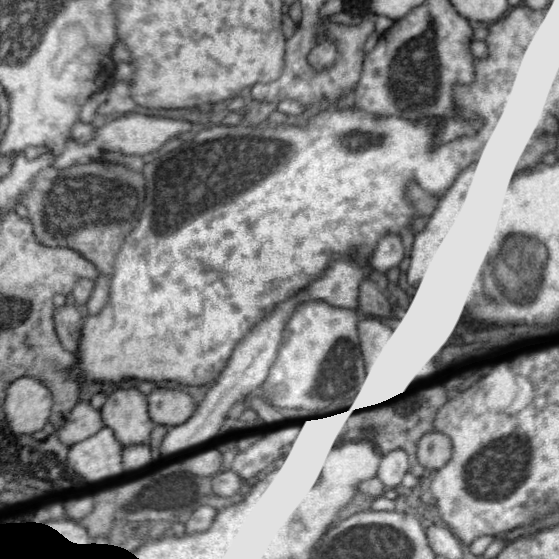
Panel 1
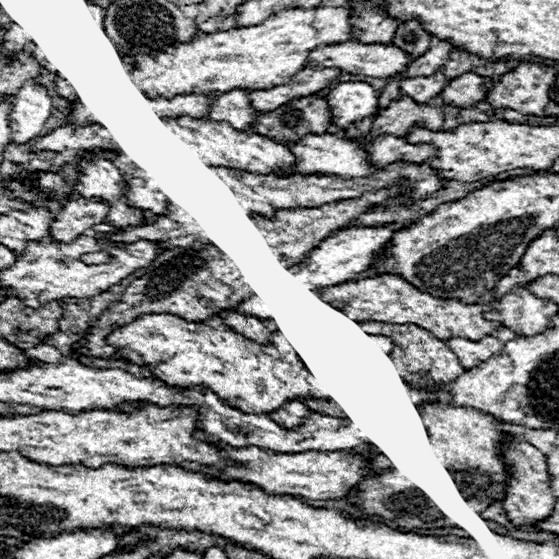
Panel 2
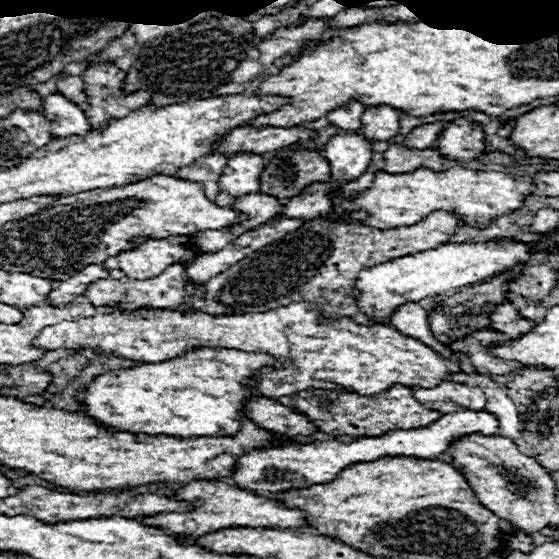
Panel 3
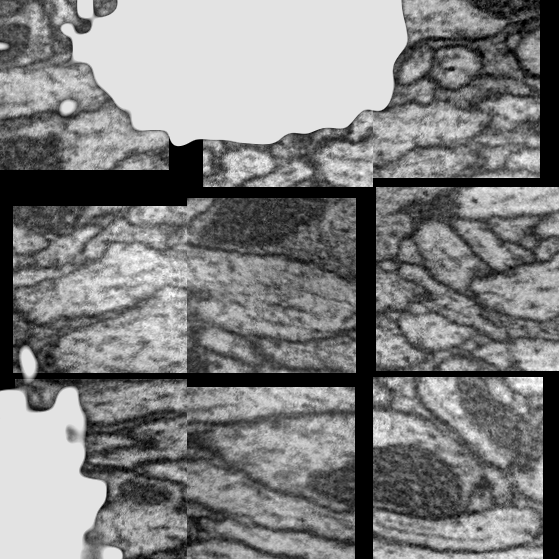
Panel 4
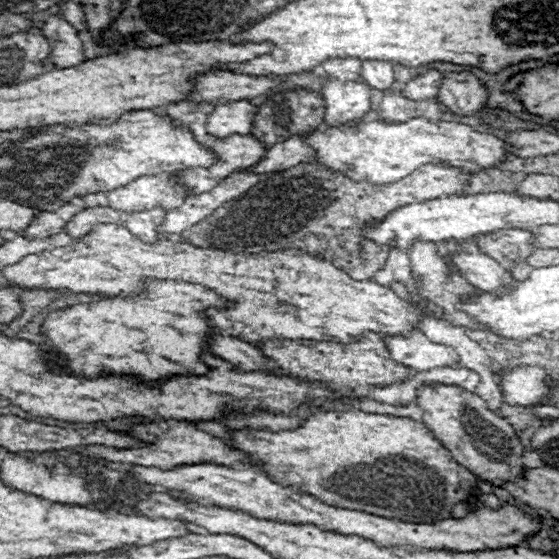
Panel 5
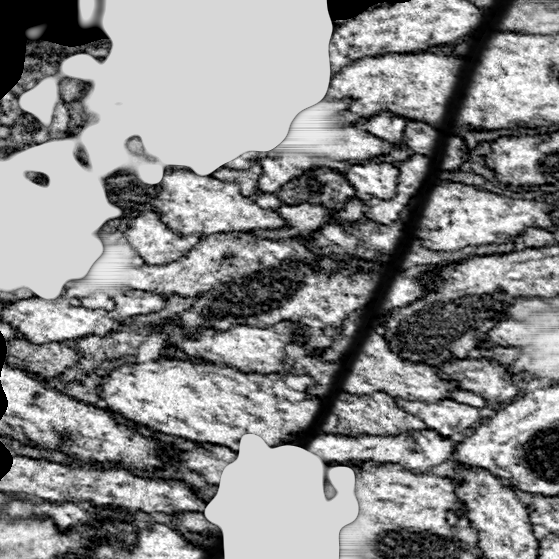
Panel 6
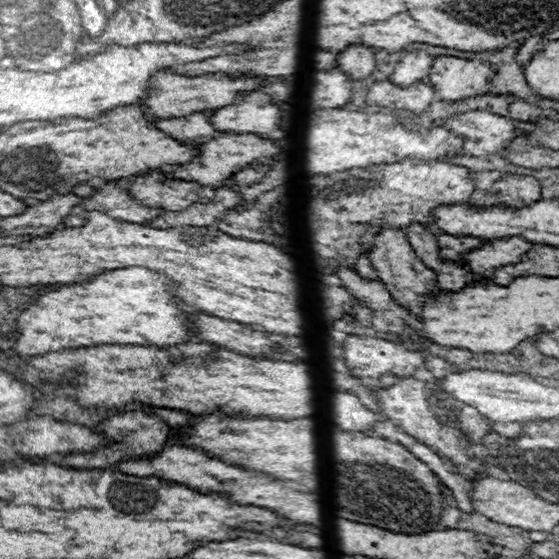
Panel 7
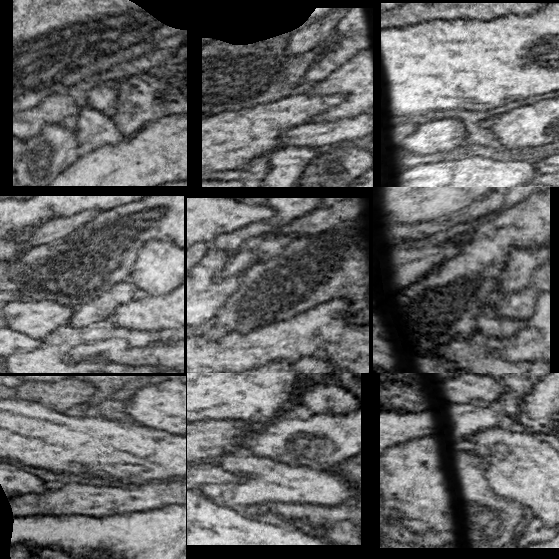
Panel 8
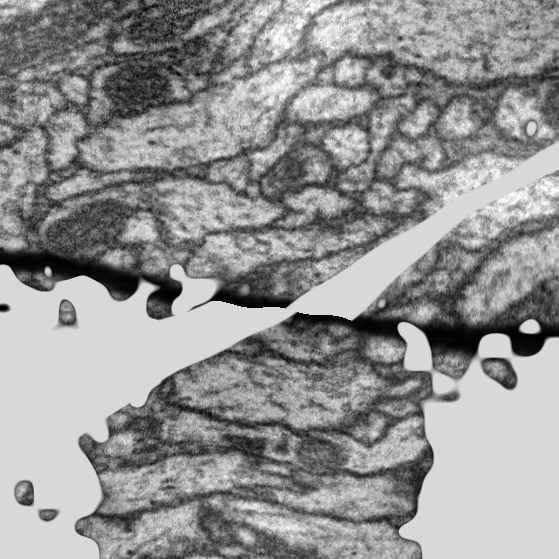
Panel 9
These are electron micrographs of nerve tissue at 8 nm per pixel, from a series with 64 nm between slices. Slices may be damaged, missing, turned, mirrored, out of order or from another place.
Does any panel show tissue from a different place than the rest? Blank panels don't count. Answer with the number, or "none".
1

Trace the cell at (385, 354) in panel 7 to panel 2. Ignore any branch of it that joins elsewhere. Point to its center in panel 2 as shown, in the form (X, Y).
(471, 353)

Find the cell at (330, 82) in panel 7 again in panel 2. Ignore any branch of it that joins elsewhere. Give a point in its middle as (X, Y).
(351, 102)

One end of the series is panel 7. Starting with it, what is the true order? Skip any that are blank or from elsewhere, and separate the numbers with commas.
7, 4, 5, 3, 8, 6, 9, 2

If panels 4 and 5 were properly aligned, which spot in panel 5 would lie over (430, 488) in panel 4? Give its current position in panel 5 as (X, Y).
(416, 491)

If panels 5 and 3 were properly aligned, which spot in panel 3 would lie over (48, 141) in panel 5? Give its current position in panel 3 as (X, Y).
(56, 211)

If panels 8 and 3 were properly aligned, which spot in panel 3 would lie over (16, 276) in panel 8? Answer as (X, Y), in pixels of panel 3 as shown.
(4, 245)

